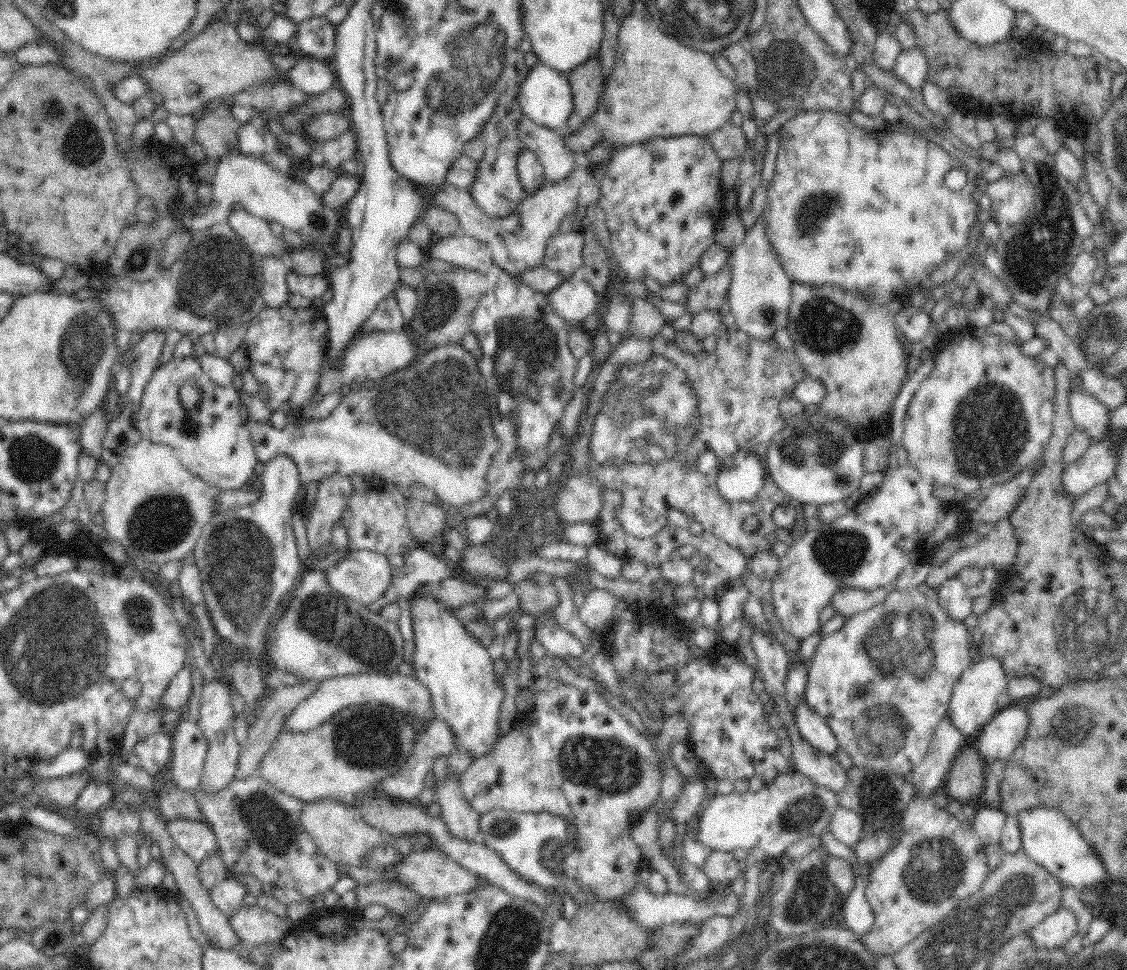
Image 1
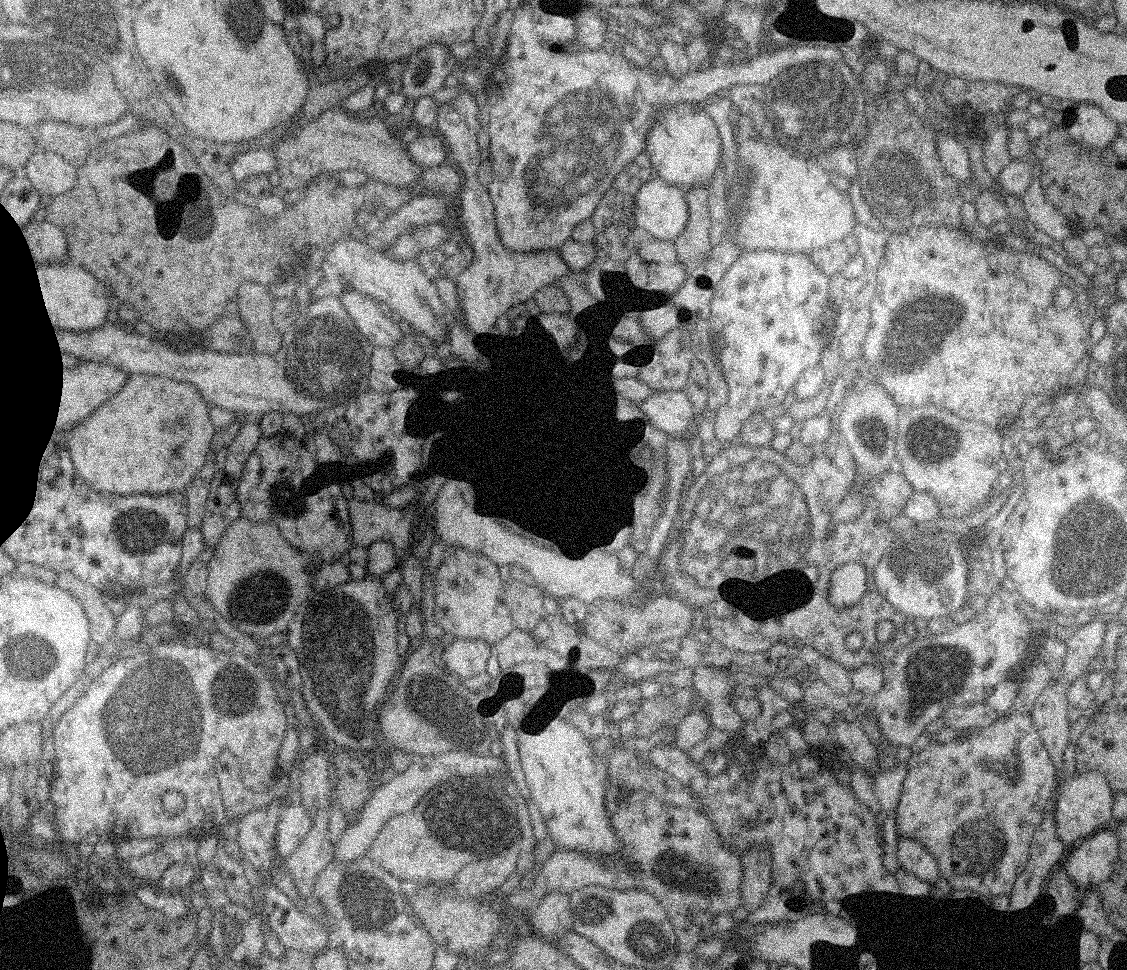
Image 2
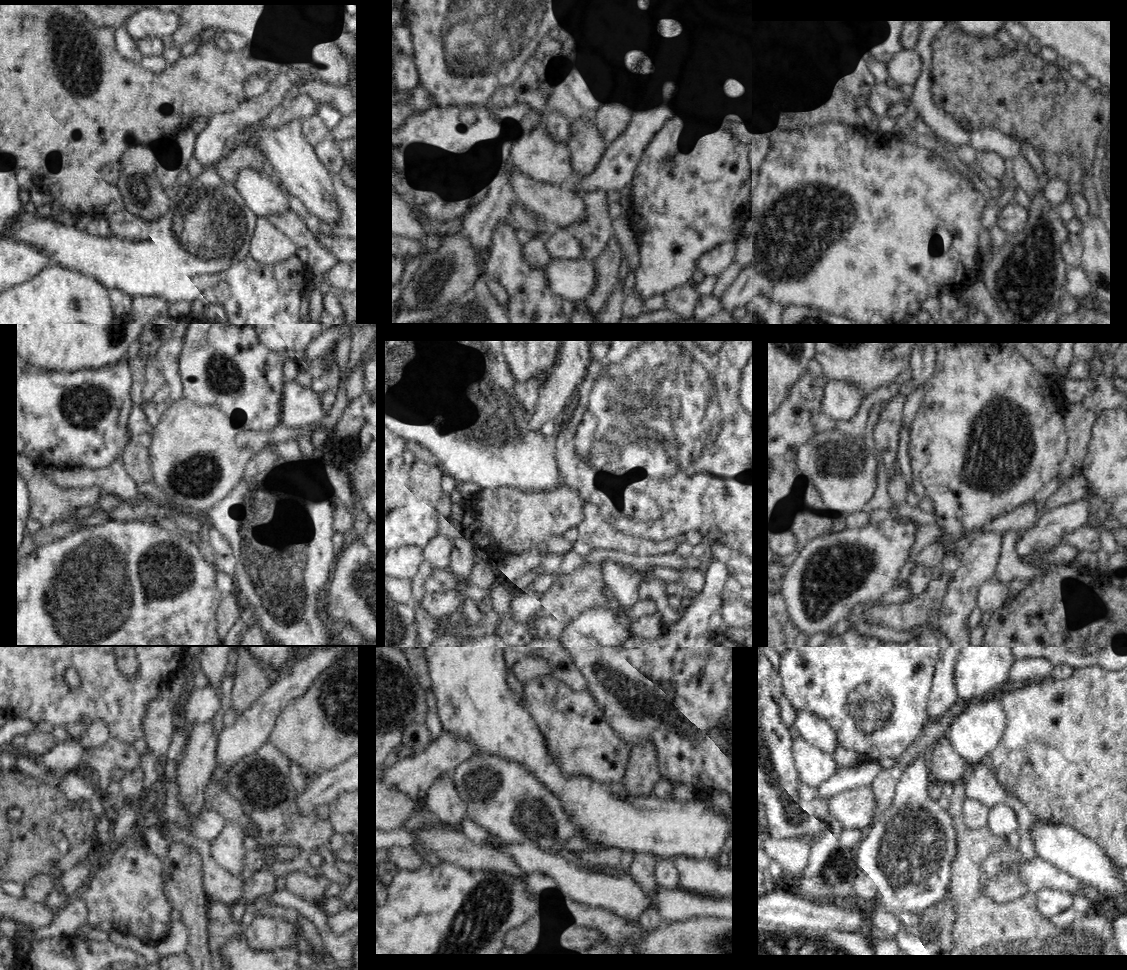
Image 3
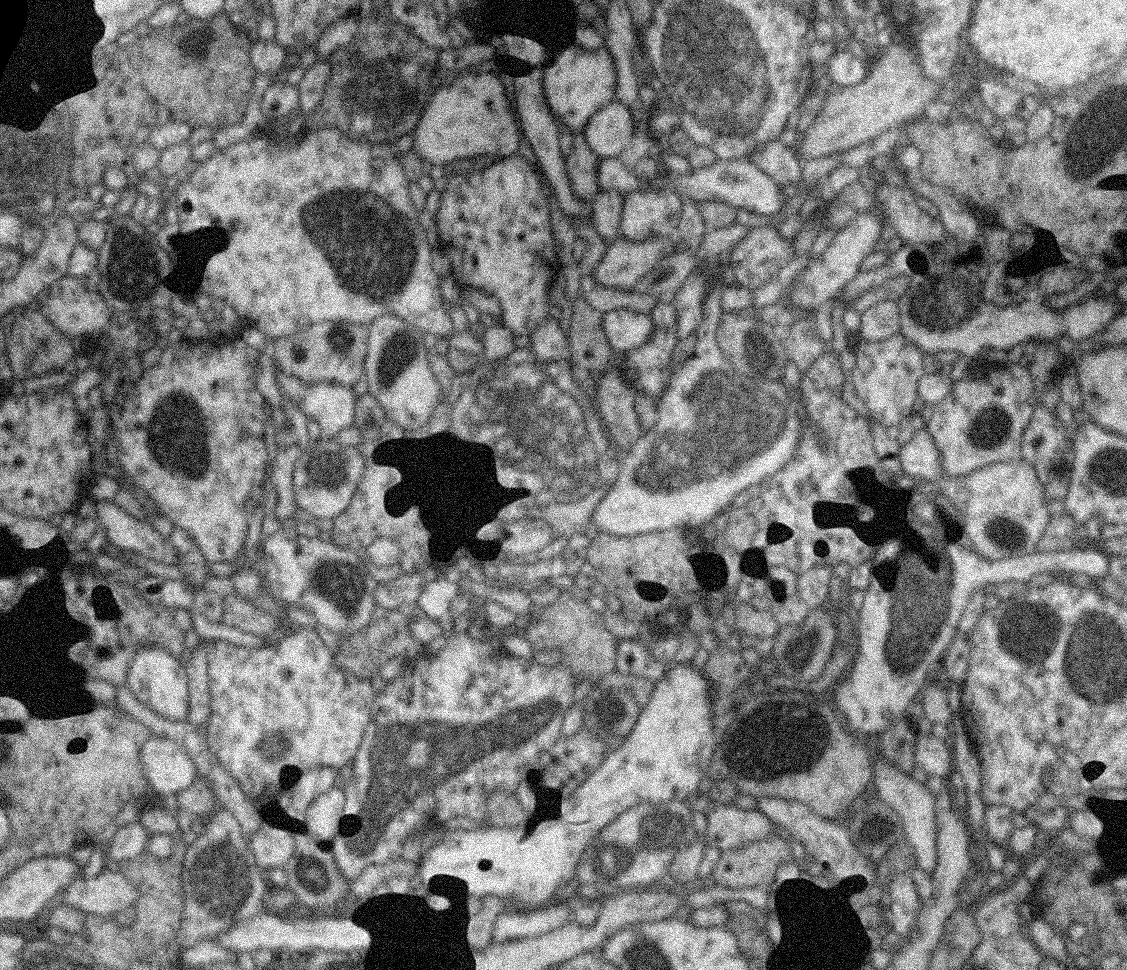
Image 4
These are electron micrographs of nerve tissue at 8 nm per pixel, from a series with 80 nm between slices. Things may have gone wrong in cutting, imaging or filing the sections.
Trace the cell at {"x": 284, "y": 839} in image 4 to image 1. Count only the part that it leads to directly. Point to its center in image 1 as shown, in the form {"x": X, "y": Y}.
{"x": 846, "y": 825}

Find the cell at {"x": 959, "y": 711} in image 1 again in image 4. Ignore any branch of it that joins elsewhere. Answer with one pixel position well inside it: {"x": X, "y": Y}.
{"x": 157, "y": 680}

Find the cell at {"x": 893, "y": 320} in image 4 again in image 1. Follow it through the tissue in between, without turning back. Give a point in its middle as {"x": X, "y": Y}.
{"x": 277, "y": 293}

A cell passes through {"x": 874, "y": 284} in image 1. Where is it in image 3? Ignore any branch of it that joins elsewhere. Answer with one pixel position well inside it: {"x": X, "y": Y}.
{"x": 839, "y": 226}

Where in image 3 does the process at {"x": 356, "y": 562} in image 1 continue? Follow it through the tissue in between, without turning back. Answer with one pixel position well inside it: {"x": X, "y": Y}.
{"x": 401, "y": 563}

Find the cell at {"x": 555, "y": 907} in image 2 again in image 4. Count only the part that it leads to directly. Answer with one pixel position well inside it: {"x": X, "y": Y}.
{"x": 683, "y": 869}

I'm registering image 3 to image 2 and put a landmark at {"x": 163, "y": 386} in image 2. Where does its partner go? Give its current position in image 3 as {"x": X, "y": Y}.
{"x": 69, "y": 269}

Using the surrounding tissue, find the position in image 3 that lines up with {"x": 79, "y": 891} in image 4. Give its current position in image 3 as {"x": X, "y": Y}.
{"x": 1051, "y": 869}

